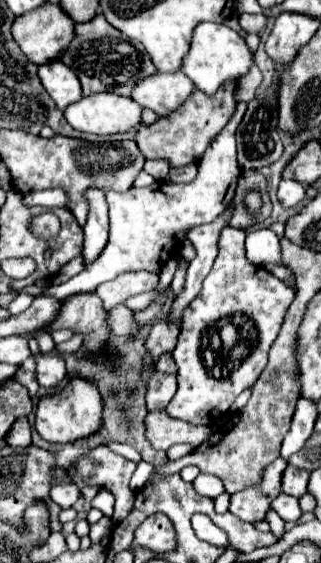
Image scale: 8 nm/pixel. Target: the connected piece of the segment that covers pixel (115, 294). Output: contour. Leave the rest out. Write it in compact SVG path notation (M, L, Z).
M150 271L125 272L114 281L98 285L96 293L104 303L104 309L114 309L126 299L143 292L154 290L159 283L159 276Z

